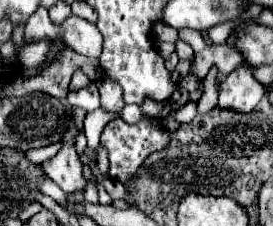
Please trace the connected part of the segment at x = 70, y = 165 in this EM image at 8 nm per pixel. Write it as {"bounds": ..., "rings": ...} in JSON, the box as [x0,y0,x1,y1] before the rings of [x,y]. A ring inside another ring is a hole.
{"bounds":[42,107,86,193],"rings":[[[68,107],[68,129],[62,137],[62,149],[56,153],[56,157],[42,163],[46,175],[66,193],[72,193],[72,191],[82,189],[86,185],[86,181],[82,177],[82,163],[80,163],[78,153],[74,149],[78,127],[72,119],[72,109],[74,107]]]}

